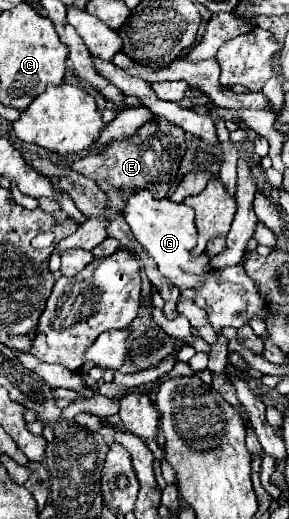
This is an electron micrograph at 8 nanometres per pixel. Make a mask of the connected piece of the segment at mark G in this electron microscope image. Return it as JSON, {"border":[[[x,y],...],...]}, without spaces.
{"border":[[[139,191],[129,197],[125,207],[125,221],[131,227],[135,239],[143,249],[157,261],[159,271],[167,277],[177,289],[195,289],[195,305],[205,309],[207,319],[215,333],[221,333],[223,327],[243,327],[255,315],[263,321],[269,317],[269,303],[261,297],[259,285],[241,269],[213,269],[209,265],[209,255],[193,255],[197,243],[197,229],[193,221],[193,211],[185,203],[171,203],[169,199],[155,199],[149,191]]]}

